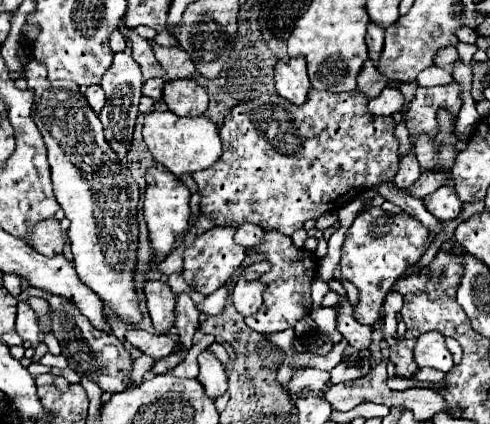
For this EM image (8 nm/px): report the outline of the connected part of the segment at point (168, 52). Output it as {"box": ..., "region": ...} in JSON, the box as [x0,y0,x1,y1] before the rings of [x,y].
{"box":[153,43,195,79],"region":[[[153,43],[153,53],[161,67],[167,71],[169,79],[191,79],[195,73],[195,65],[191,57],[187,57],[187,51],[179,49],[179,45],[163,47],[159,43]]]}

